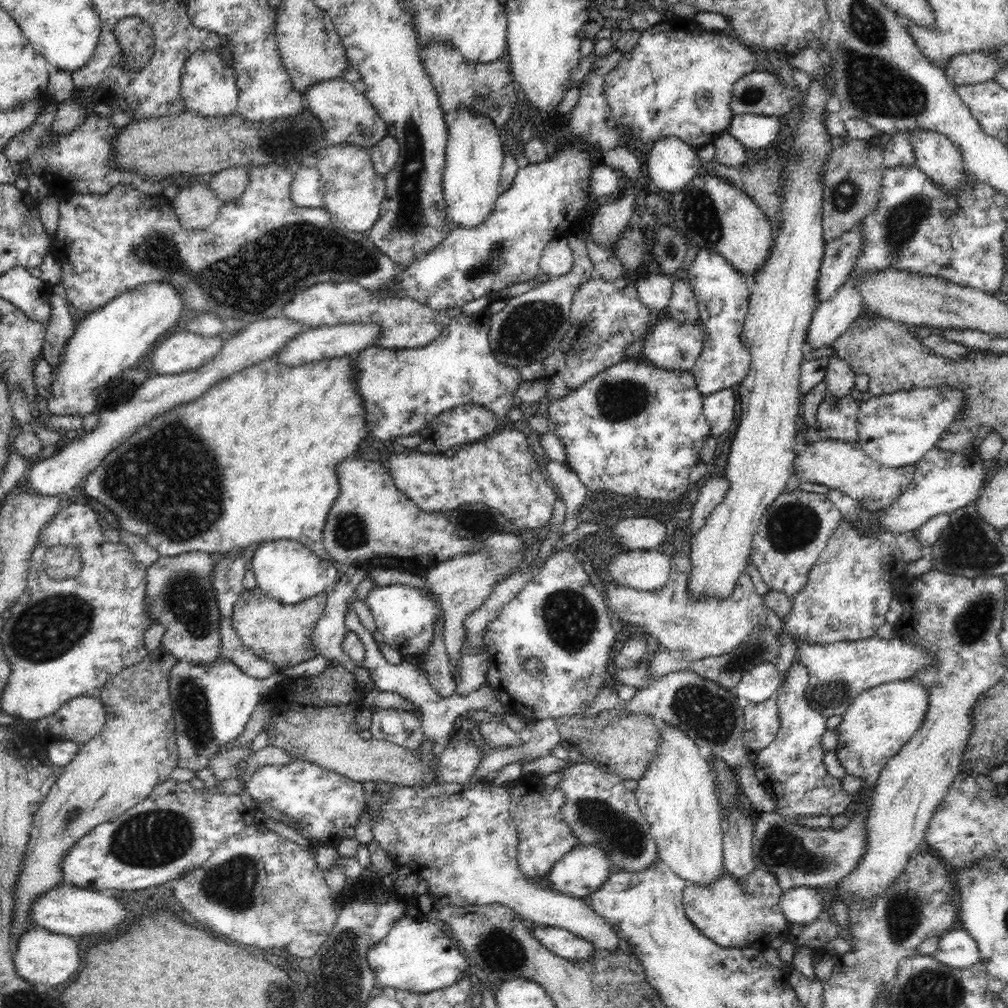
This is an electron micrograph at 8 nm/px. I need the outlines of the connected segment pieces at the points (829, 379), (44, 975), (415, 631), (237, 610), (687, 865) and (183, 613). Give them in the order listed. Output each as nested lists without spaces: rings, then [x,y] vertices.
[[[828,356],[828,366],[823,380],[827,384],[827,393],[836,399],[845,398],[854,388],[854,369],[839,356]]]
[[[37,926],[31,927],[21,934],[13,963],[17,974],[30,984],[56,986],[70,980],[70,976],[78,970],[80,948],[78,942],[70,936],[62,936]]]
[[[408,585],[373,586],[363,600],[371,610],[376,628],[382,633],[383,640],[400,652],[401,656],[424,655],[432,646],[436,616],[443,616],[440,599]]]
[[[245,588],[234,603],[233,627],[248,651],[252,651],[262,660],[271,662],[278,671],[281,671],[316,656],[310,649],[310,638],[314,624],[325,611],[326,603],[326,591],[304,599],[298,604],[282,604],[260,590]]]
[[[659,723],[662,740],[635,789],[660,859],[681,880],[708,886],[724,874],[722,814],[709,762],[686,731]]]
[[[185,552],[178,556],[161,556],[146,570],[146,611],[152,623],[162,623],[166,627],[160,646],[164,647],[175,659],[212,666],[220,657],[221,636],[219,631],[219,618],[221,612],[217,605],[211,572],[216,559],[203,552]]]

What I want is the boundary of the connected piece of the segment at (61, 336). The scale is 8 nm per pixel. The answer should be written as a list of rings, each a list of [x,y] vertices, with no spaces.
[[[59,283],[51,287],[50,307],[52,307],[52,317],[48,324],[44,325],[46,335],[43,344],[42,356],[50,364],[53,370],[58,368],[58,364],[64,360],[66,352],[66,342],[75,332],[74,322],[71,318],[74,313],[68,309],[69,302],[66,301],[66,290]]]

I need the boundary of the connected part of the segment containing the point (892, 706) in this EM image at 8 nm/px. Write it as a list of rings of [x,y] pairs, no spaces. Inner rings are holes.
[[[916,678],[893,680],[866,689],[844,711],[836,728],[839,744],[834,750],[846,776],[862,778],[866,792],[877,784],[882,770],[918,732],[928,710],[928,691]]]

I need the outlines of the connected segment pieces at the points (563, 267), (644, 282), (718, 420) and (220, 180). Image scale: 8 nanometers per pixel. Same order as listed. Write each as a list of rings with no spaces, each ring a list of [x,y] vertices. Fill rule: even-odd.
[[[567,237],[552,239],[544,248],[539,270],[550,278],[560,277],[572,271],[573,250]]]
[[[648,275],[637,280],[637,292],[643,307],[661,311],[669,306],[674,281],[670,276]]]
[[[725,389],[708,395],[703,401],[703,413],[710,425],[711,436],[718,438],[720,434],[730,430],[736,414],[736,396],[731,389]]]
[[[232,167],[212,173],[207,177],[207,184],[216,192],[223,204],[242,196],[248,186],[248,169],[246,167]]]

